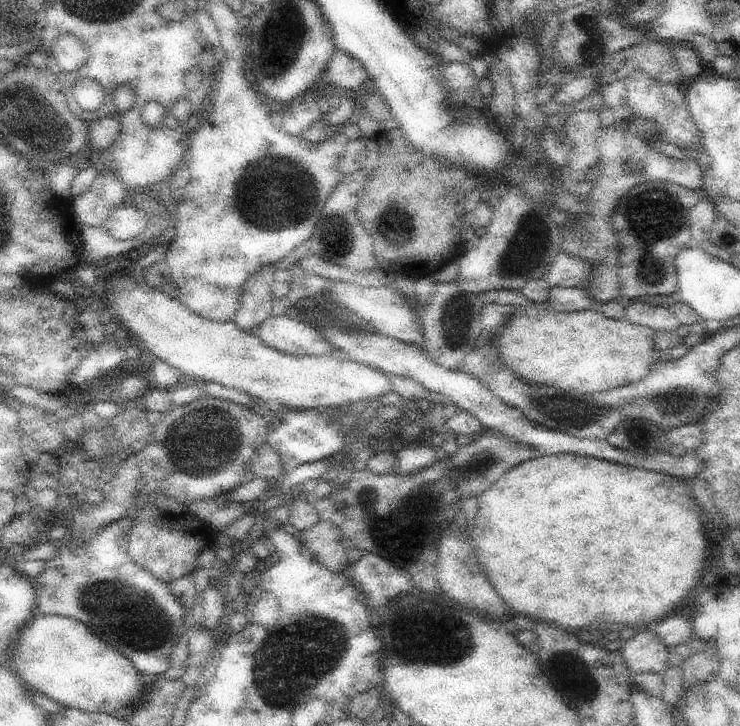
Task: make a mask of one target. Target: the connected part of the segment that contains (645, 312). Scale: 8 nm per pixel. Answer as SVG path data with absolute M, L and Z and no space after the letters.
M631 300L631 306L627 308L623 318L635 326L647 326L655 332L669 332L669 334L675 334L681 326L681 322L675 318L671 308L639 304L635 300Z

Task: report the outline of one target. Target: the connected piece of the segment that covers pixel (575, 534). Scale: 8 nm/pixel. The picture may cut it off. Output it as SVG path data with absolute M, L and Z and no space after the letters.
M551 454L533 458L529 462L521 462L513 466L507 474L503 474L485 494L477 498L477 514L471 522L471 540L477 552L477 562L483 564L483 572L489 578L489 584L503 598L503 602L511 608L513 616L527 616L533 626L539 622L557 624L567 632L575 632L577 628L587 628L593 622L597 624L627 624L633 628L655 628L659 620L667 618L681 598L695 586L699 580L699 570L703 568L707 538L705 538L705 520L699 514L699 508L693 500L693 492L689 484L681 478L673 478L663 472L621 466L615 462L579 456L579 454Z

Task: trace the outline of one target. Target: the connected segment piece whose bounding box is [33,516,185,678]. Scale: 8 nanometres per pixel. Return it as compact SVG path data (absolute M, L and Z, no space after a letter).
M123 516L119 522L113 522L105 530L97 532L93 542L83 544L81 548L65 544L53 560L47 560L43 572L33 580L37 594L35 612L41 616L65 616L83 622L97 638L129 658L139 674L145 678L157 678L163 676L163 672L169 668L171 652L185 632L185 608L169 592L169 584L157 580L149 570L141 568L129 558L127 536L131 526L133 520Z

